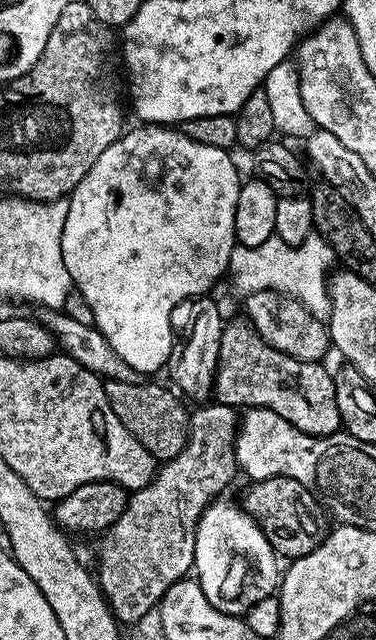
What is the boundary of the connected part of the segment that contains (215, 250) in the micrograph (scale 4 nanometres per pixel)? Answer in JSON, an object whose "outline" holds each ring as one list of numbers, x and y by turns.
{"outline":[[155,124,150,128,139,128,143,130,131,130,128,129,120,136,116,142,109,144,109,148,105,148,105,152,101,152,101,156,97,156,97,164,93,164,93,168,89,168,89,172,85,172,85,176,81,180,81,184,77,184,77,188,71,191,68,202,68,214,65,216,63,222,63,231,61,232,61,254,64,257,65,268,69,270,69,276,73,283,74,289,81,292,81,296,85,296,85,300,89,304,89,308,93,308,93,316,95,317,95,329,102,332,105,336,105,340,109,340,109,344,117,352,117,356,121,356,121,360,125,360,125,364,129,364,129,368,136,370,141,376,155,376,159,369,166,367,171,361,171,352,176,345,177,337,171,331,171,313,182,304,183,301,194,300,200,296,206,295,211,292,211,289,215,286,215,281,219,277,228,273,231,264,231,253,235,250,237,245,235,241,235,213,237,212,237,196,239,195,239,187,241,185,241,177,239,178,239,170,235,167,235,162,230,157,232,156,228,151,221,148,209,148,209,144,197,144,197,140,192,138,186,138,182,132,175,128,168,128,163,124]]}

